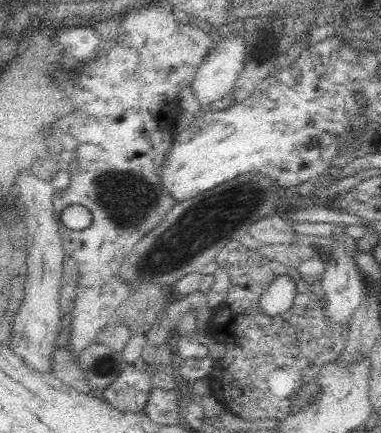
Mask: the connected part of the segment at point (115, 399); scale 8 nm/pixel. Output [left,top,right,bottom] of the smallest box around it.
[99,363,152,412]

